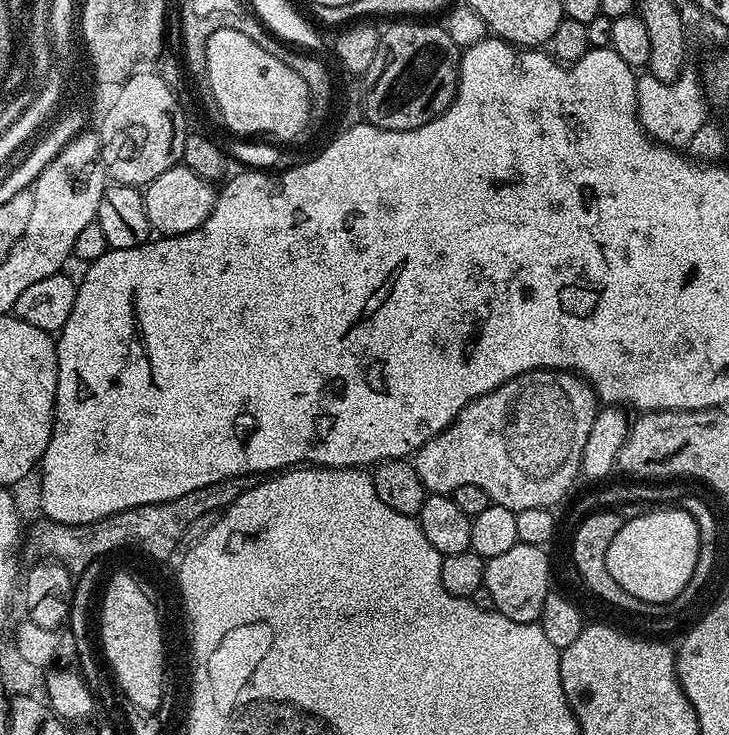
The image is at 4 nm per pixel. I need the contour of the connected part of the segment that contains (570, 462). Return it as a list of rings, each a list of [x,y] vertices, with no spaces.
[[[537,368],[535,372],[522,372],[493,392],[482,394],[477,400],[469,402],[454,418],[454,422],[446,430],[442,430],[430,442],[423,444],[414,453],[414,463],[418,470],[418,478],[422,478],[425,489],[432,494],[451,494],[458,486],[482,486],[486,490],[489,501],[493,504],[506,506],[511,512],[517,513],[531,508],[552,508],[567,494],[575,482],[576,476],[581,475],[580,463],[582,450],[586,450],[586,438],[590,438],[590,426],[594,426],[594,418],[598,411],[598,397],[592,385],[575,372],[557,372],[555,368]]]

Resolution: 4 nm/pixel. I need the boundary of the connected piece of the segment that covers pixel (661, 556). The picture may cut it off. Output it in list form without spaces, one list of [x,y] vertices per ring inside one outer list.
[[[660,506],[655,510],[644,510],[641,516],[625,519],[624,524],[614,534],[610,542],[610,550],[606,550],[606,570],[610,570],[610,578],[618,582],[621,592],[630,594],[633,601],[640,600],[645,606],[670,603],[681,594],[694,574],[699,554],[699,532],[691,514],[680,506]]]

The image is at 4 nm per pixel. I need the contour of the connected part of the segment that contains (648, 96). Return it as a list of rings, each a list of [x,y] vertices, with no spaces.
[[[686,70],[678,80],[669,84],[654,78],[650,74],[641,75],[636,81],[636,113],[640,116],[641,128],[652,139],[658,141],[659,144],[666,144],[668,147],[677,150],[687,149],[690,138],[694,138],[695,132],[710,119],[708,100],[704,97],[704,88],[700,85],[699,78],[692,73],[692,70]]]

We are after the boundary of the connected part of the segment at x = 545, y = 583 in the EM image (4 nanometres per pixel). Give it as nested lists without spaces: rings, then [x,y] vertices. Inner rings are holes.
[[[516,543],[506,554],[491,557],[484,565],[484,587],[494,598],[495,611],[514,622],[537,623],[542,614],[542,602],[546,602],[553,587],[552,568],[548,565],[547,551],[538,546]]]

